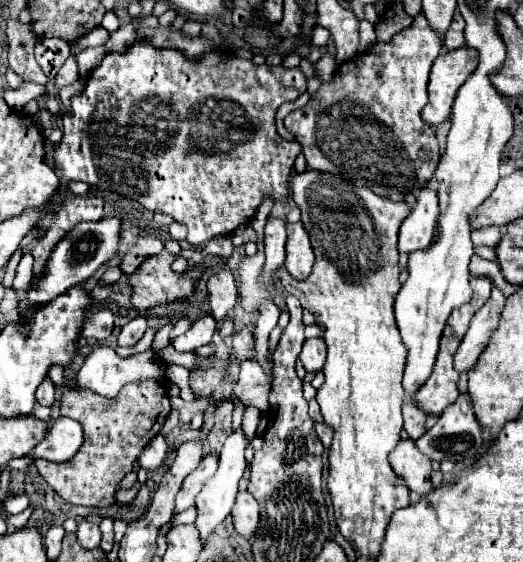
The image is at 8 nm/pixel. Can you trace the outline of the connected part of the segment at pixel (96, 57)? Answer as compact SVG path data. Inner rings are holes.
M98 46L98 48L90 48L90 50L82 50L76 60L80 66L80 78L88 78L88 74L92 74L92 70L102 62L102 58L106 56L106 48Z

